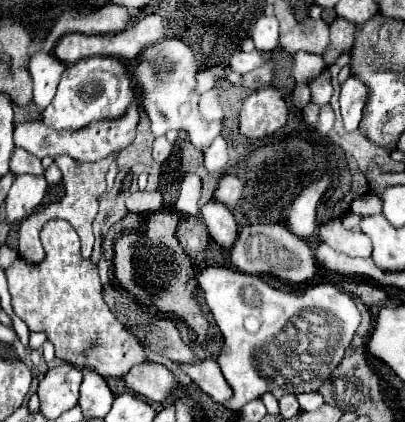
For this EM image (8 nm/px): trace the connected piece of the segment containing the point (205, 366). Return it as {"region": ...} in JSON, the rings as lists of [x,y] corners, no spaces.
{"region":[[[202,360],[198,364],[178,364],[178,368],[190,376],[190,380],[206,392],[214,402],[224,402],[224,398],[232,396],[232,390],[228,390],[228,384],[224,382],[224,376],[220,372],[220,366],[216,360]]]}

